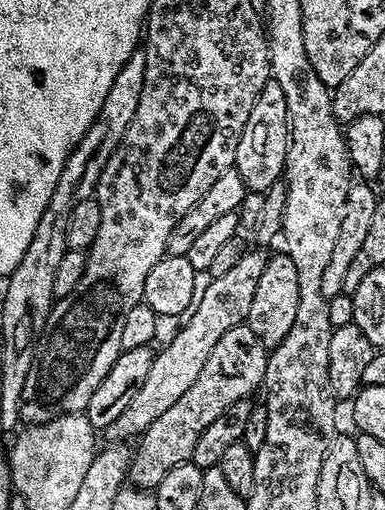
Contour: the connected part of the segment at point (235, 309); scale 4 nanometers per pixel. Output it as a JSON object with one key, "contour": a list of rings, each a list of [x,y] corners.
{"contour":[[[247,250],[243,258],[239,258],[239,262],[231,266],[231,270],[227,270],[227,274],[219,274],[210,279],[207,290],[203,290],[203,298],[188,313],[184,321],[186,324],[170,338],[169,345],[162,352],[158,351],[154,355],[151,371],[143,386],[139,386],[135,398],[131,398],[123,414],[119,414],[119,418],[115,418],[111,426],[104,428],[103,436],[104,439],[106,436],[106,441],[136,441],[145,433],[147,426],[155,422],[155,418],[160,418],[173,403],[183,398],[183,394],[187,394],[189,387],[195,383],[195,378],[199,378],[207,358],[211,358],[215,342],[219,342],[219,338],[223,338],[227,330],[248,321],[251,301],[255,299],[255,286],[259,286],[266,259],[266,253]]]}

